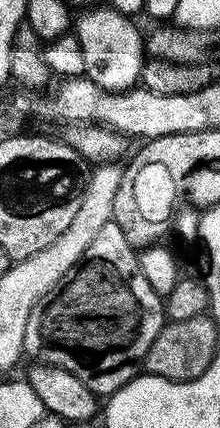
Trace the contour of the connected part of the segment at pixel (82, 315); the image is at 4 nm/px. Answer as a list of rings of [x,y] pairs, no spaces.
[[[110,221],[86,248],[84,259],[55,292],[30,312],[24,337],[24,354],[46,366],[57,366],[70,376],[78,376],[87,390],[96,396],[107,396],[133,381],[141,373],[140,361],[150,352],[150,344],[166,325],[166,306],[162,296],[150,286],[140,267],[137,251],[122,236],[122,228]]]

